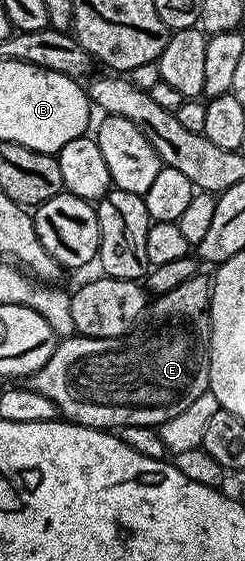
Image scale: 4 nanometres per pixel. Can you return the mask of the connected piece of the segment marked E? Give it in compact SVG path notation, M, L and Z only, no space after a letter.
M202 274L196 275L189 281L184 281L177 285L177 289L169 289L169 293L154 296L150 300L149 306L145 312L145 318L138 325L131 328L126 335L109 337L108 339L88 339L87 336L74 334L70 337L63 337L56 342L53 349L53 355L41 369L37 369L29 376L29 386L41 397L49 397L53 401L56 412L68 423L80 423L82 427L97 427L100 429L119 429L115 427L152 427L158 428L164 423L168 423L173 417L185 413L201 393L209 389L209 348L211 345L211 285Z

